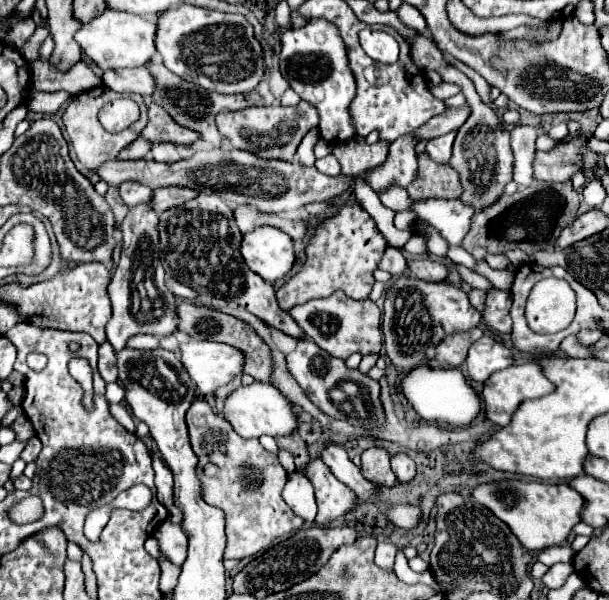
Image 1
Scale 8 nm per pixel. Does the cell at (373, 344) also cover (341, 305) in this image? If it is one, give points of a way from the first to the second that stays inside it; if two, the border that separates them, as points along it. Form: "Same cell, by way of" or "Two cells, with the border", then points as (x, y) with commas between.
Same cell, by way of (373, 342)

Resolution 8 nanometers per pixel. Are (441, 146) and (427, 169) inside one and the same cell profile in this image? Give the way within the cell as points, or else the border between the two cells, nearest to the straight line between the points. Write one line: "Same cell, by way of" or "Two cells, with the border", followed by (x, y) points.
Two cells, with the border (426, 152), (429, 154), (429, 157), (431, 157), (431, 159), (435, 161), (435, 163), (437, 163), (438, 165), (449, 164)

